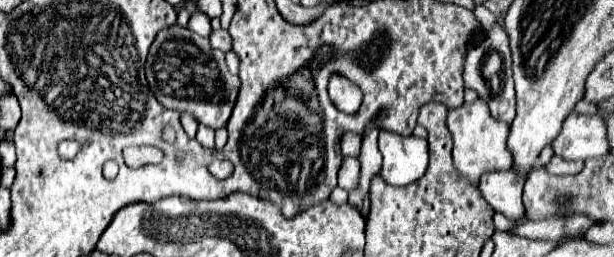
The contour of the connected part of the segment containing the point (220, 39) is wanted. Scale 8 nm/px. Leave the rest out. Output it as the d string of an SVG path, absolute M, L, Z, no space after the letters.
M223 29L213 31L209 39L211 39L211 45L213 45L215 49L223 51L223 53L227 53L227 51L231 49L231 35L229 35L227 31L223 31Z

